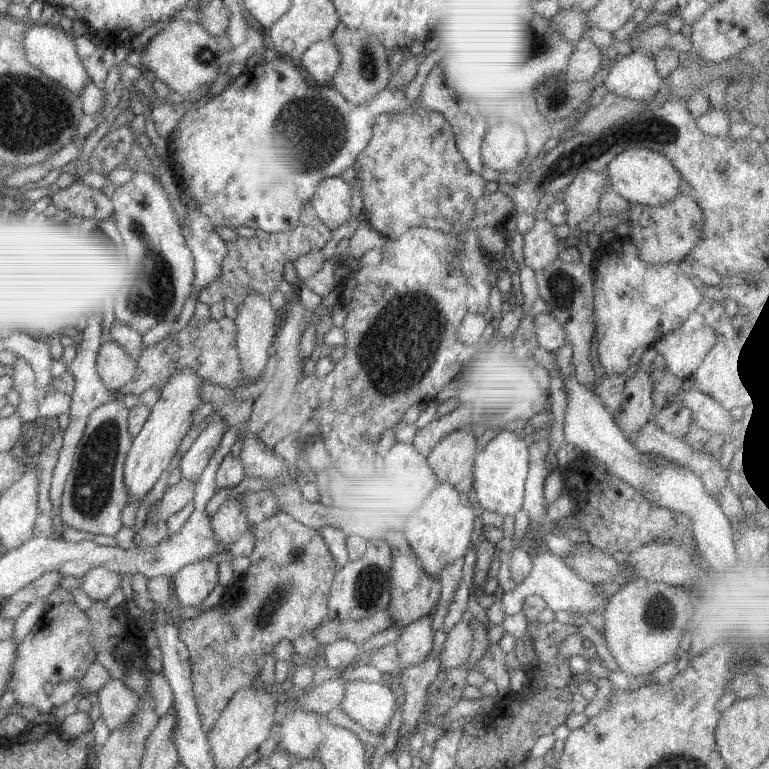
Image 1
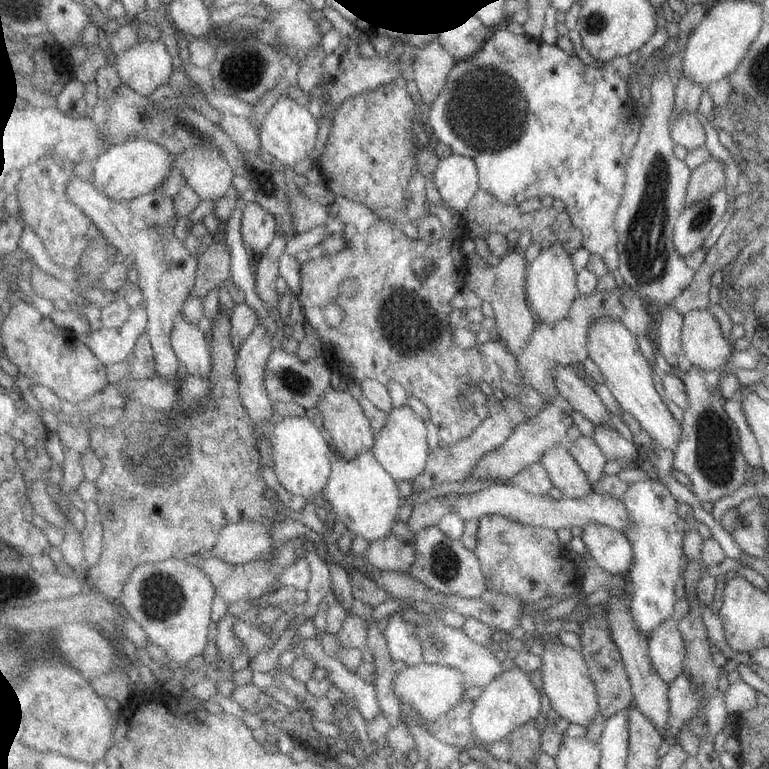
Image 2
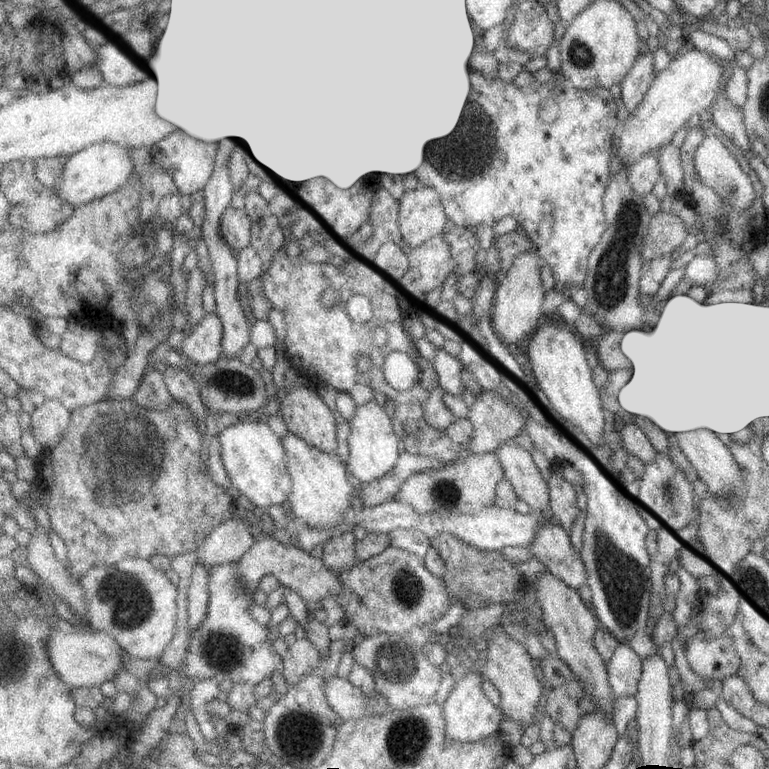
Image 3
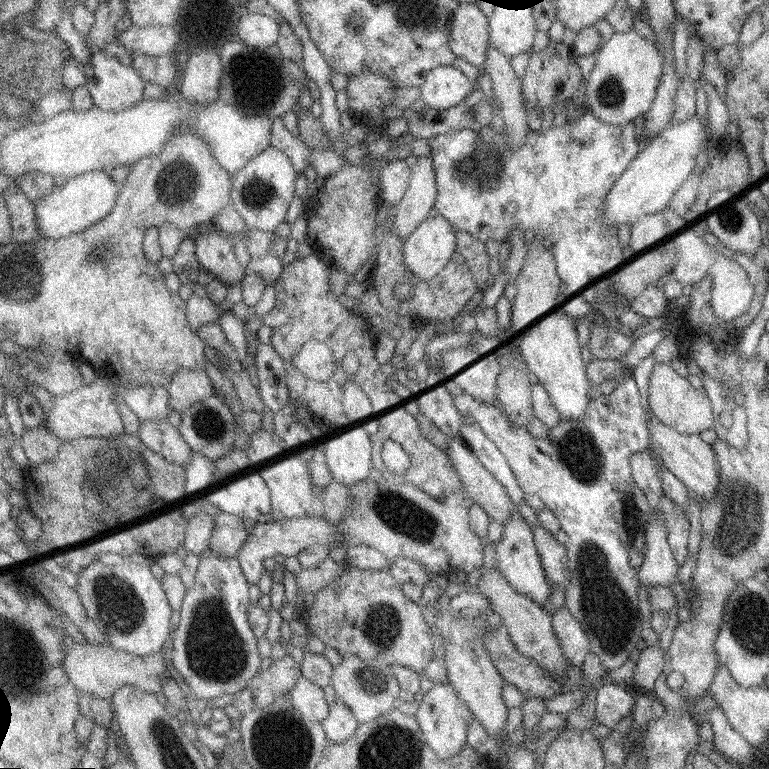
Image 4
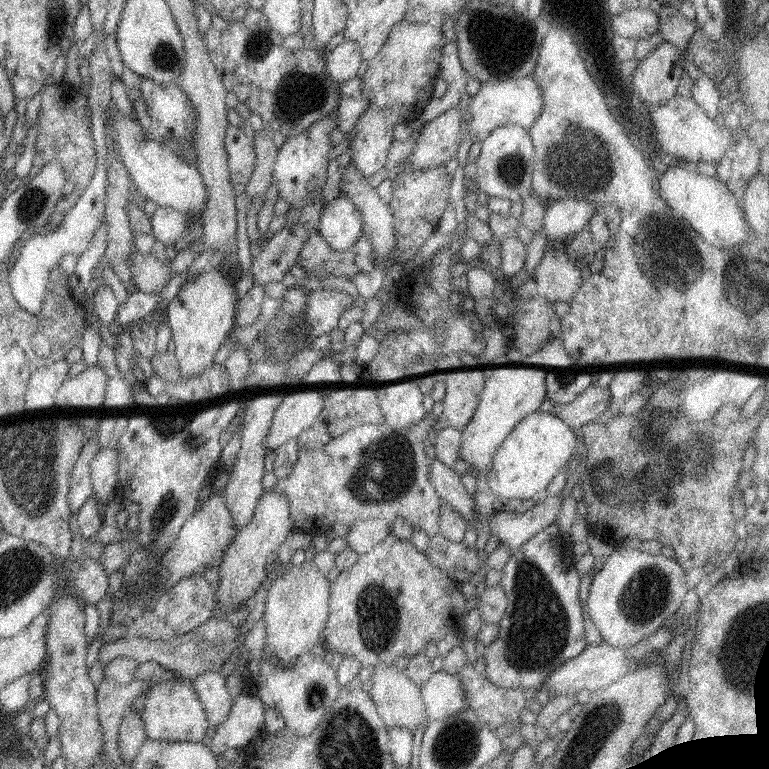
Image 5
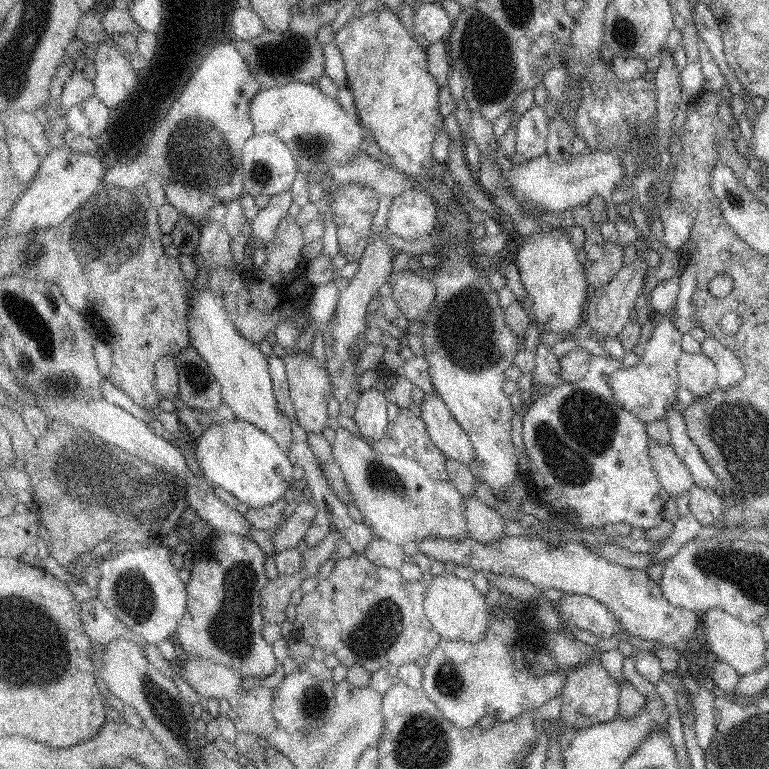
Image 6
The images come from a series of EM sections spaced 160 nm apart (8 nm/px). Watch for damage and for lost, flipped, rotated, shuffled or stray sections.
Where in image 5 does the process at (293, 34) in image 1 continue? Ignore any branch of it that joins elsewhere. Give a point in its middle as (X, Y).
(327, 14)

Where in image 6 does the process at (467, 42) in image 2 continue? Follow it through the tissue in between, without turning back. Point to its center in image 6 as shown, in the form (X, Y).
(434, 24)

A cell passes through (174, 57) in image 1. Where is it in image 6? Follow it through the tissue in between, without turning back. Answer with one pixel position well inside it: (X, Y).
(637, 27)

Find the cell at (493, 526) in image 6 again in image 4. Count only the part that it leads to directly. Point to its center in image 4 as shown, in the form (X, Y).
(531, 626)

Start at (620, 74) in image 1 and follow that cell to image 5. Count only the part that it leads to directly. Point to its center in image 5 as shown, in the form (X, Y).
(658, 74)

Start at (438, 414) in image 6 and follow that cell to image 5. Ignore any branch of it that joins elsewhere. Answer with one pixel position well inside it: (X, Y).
(299, 409)

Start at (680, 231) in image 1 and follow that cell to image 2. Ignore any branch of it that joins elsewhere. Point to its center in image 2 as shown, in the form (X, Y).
(142, 229)

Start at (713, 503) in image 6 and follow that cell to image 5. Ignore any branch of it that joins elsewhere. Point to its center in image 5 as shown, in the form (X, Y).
(79, 485)

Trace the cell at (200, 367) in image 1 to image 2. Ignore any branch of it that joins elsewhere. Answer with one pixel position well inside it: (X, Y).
(566, 344)

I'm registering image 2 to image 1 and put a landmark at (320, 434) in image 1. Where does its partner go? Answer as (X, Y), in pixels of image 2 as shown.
(485, 410)

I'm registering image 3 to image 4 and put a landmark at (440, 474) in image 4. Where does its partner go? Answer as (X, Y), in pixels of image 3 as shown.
(465, 447)

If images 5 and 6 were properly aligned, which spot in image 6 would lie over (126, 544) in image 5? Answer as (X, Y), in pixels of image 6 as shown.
(644, 550)

